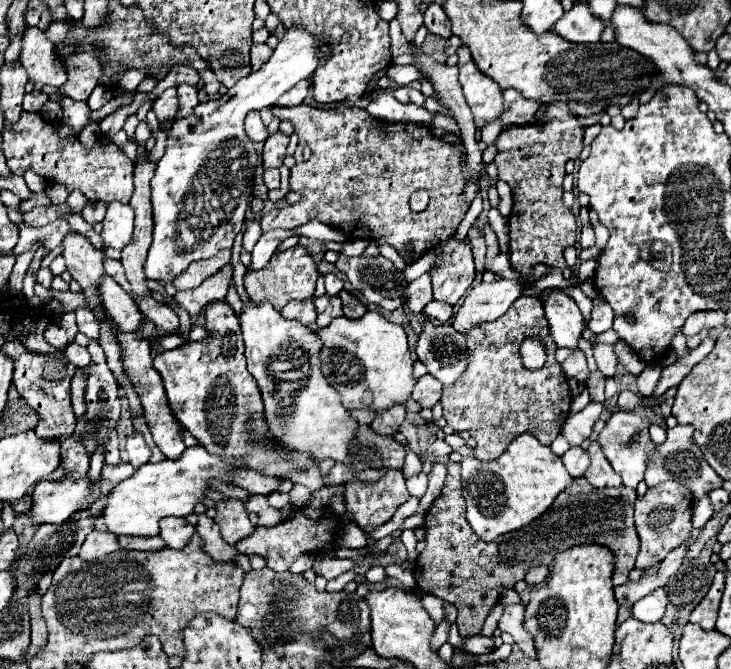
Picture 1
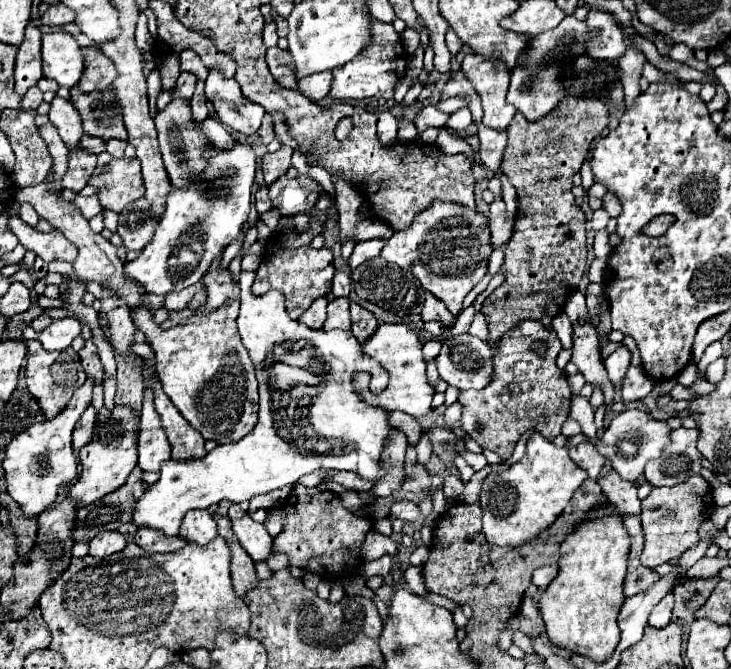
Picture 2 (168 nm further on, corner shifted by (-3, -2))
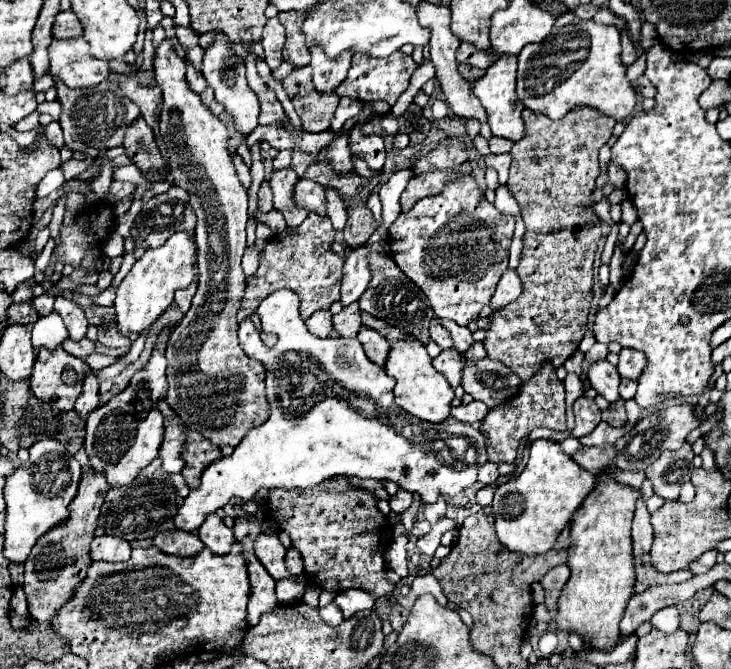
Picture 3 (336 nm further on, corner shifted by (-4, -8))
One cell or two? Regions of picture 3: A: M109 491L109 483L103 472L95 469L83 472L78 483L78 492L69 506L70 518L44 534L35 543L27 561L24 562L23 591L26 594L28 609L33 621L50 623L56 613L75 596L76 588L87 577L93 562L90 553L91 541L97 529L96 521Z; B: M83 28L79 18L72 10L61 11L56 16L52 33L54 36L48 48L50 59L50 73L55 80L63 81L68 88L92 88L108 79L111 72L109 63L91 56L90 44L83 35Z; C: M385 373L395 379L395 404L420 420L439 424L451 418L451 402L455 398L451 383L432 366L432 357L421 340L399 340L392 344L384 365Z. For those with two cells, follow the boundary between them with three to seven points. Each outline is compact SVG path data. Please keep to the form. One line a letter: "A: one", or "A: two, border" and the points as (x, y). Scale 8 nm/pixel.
A: one
B: two, border (81, 36), (67, 38), (54, 38)
C: one

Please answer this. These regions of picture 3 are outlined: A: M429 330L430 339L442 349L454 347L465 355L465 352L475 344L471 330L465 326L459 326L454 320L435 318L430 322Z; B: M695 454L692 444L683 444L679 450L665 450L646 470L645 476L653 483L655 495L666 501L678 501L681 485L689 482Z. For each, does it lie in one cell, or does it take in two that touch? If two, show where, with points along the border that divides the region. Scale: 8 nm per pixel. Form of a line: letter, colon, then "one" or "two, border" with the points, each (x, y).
A: two, border (436, 321), (448, 331), (454, 346)
B: one

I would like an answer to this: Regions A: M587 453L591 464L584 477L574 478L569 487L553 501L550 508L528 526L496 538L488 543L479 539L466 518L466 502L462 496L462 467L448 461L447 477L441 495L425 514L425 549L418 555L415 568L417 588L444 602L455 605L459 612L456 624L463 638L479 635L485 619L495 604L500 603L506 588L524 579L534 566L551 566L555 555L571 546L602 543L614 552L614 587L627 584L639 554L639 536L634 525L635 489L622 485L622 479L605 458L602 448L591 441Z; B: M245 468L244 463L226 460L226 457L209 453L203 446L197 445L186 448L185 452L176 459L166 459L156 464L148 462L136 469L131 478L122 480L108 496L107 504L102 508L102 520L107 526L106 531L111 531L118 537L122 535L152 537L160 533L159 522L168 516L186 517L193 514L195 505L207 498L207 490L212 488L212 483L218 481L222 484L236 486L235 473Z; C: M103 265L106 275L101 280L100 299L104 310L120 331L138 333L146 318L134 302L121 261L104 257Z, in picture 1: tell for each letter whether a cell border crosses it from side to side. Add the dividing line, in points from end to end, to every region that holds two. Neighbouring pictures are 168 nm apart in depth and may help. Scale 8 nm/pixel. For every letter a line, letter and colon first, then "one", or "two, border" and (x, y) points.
A: two, border (583, 477), (594, 487), (622, 485)
B: one
C: two, border (105, 275), (111, 277), (131, 295)

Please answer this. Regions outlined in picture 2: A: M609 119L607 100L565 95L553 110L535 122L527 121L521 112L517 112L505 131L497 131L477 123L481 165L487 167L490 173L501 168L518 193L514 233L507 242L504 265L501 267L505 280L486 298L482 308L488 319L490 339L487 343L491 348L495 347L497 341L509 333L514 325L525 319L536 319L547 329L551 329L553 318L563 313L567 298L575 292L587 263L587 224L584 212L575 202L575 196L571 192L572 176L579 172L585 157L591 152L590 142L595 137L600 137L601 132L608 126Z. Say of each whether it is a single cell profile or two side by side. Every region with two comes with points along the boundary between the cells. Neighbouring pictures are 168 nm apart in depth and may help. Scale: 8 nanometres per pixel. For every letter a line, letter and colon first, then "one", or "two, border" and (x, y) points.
A: two, border (505, 130), (506, 143), (502, 150), (500, 167)

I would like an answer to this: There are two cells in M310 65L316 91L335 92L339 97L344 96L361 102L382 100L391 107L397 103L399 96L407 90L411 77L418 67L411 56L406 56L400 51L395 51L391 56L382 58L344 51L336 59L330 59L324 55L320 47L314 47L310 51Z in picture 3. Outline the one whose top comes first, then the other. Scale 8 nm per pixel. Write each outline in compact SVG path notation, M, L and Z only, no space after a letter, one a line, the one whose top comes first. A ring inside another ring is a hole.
M314 47L310 51L310 65L316 91L323 93L335 92L339 84L347 78L352 59L352 51L344 51L336 59L330 59L324 55L320 47Z
M395 51L391 56L382 58L354 53L347 78L339 84L339 87L335 89L335 93L339 97L344 96L361 102L382 100L392 107L397 103L399 96L409 87L411 77L417 67L417 63L413 61L411 56L406 56L400 51Z

